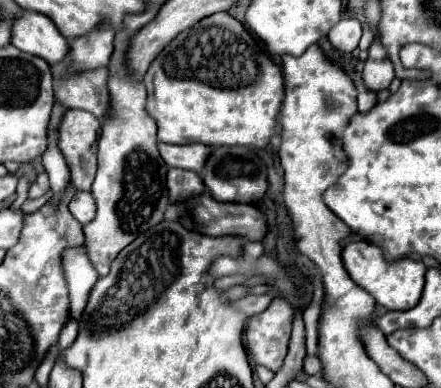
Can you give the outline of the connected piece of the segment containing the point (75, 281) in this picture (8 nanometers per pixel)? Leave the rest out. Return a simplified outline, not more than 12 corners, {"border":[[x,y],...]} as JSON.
{"border":[[85,244],[67,248],[69,316],[81,322],[99,280]]}

